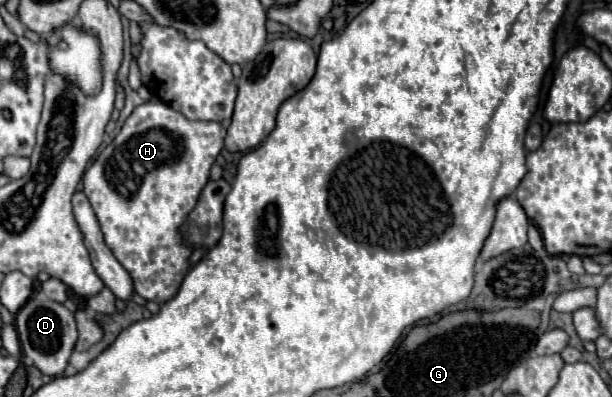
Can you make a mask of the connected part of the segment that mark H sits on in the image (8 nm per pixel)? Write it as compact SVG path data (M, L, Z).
M149 100L133 110L115 140L103 148L103 152L83 174L83 192L95 210L101 232L105 236L105 244L111 248L121 266L131 274L135 292L145 300L153 300L157 304L171 300L191 268L191 248L181 242L179 226L195 208L201 188L209 180L209 170L223 148L223 138L225 128L219 122L189 120L169 104Z

